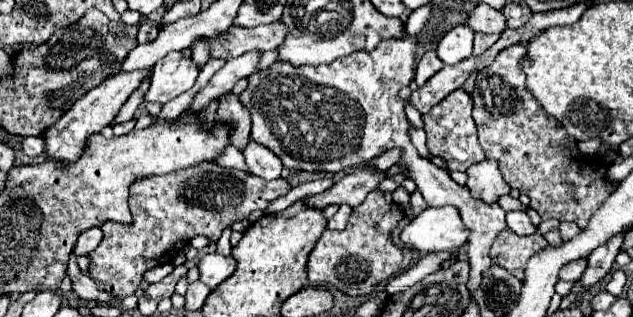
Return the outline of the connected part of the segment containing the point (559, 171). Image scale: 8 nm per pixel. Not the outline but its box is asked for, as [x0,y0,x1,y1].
[473,44,615,228]

